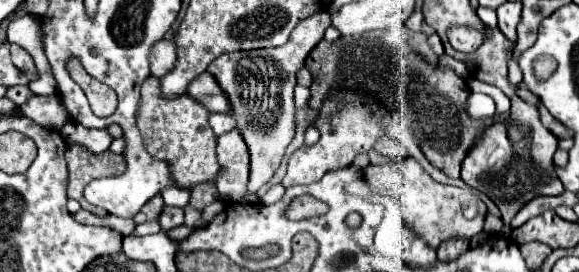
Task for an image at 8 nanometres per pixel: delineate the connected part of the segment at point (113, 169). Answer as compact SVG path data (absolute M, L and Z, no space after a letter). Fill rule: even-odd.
M69 145L65 151L65 159L67 159L67 169L69 169L69 185L67 185L69 199L77 199L81 203L81 207L91 213L105 215L103 209L97 209L85 201L83 189L93 179L123 175L125 173L125 159L117 153L111 153L111 151L93 155L81 145Z

